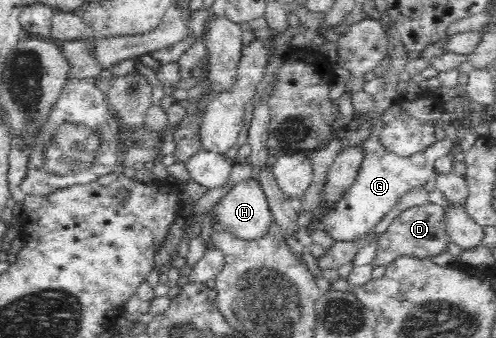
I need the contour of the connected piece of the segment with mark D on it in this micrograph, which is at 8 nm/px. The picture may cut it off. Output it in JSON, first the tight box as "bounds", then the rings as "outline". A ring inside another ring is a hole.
{"bounds":[372,203,450,267],"outline":[[[426,203],[420,206],[405,208],[389,224],[386,232],[381,235],[376,249],[376,256],[372,261],[373,267],[387,267],[395,259],[409,256],[417,259],[430,259],[435,255],[441,255],[447,251],[450,237],[446,230],[448,208],[437,205],[437,203]]]}

